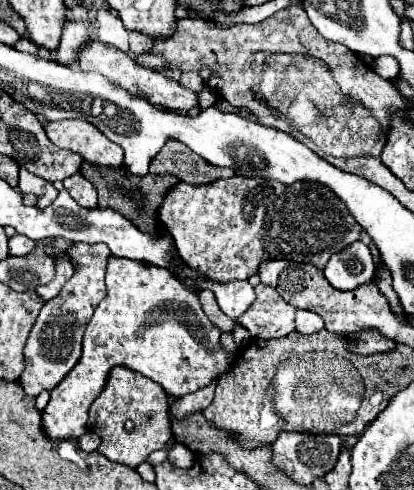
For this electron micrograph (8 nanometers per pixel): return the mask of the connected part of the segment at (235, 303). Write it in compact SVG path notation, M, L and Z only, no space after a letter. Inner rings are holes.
M184 266L184 272L182 272L184 278L196 278L198 280L198 288L206 288L206 290L212 290L214 296L216 296L216 302L220 306L220 310L238 320L240 314L244 314L244 310L248 310L248 306L252 304L254 300L254 288L250 286L250 282L228 282L228 284L212 284L210 280L202 278L200 274L192 272L188 266Z

